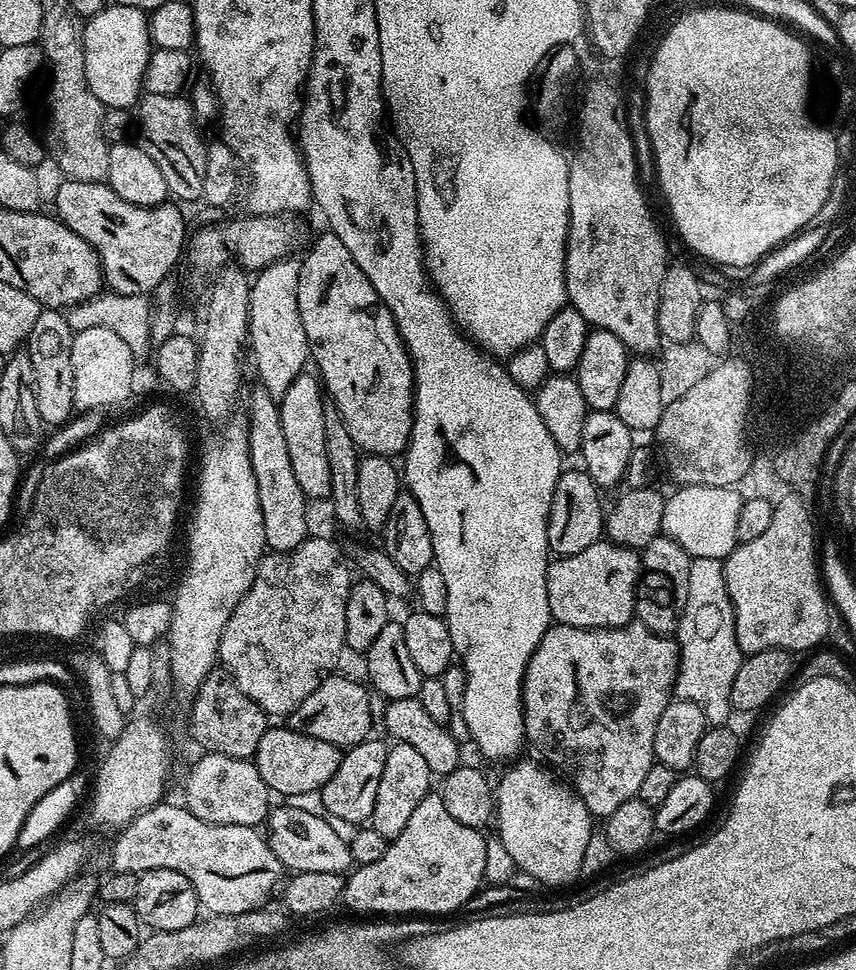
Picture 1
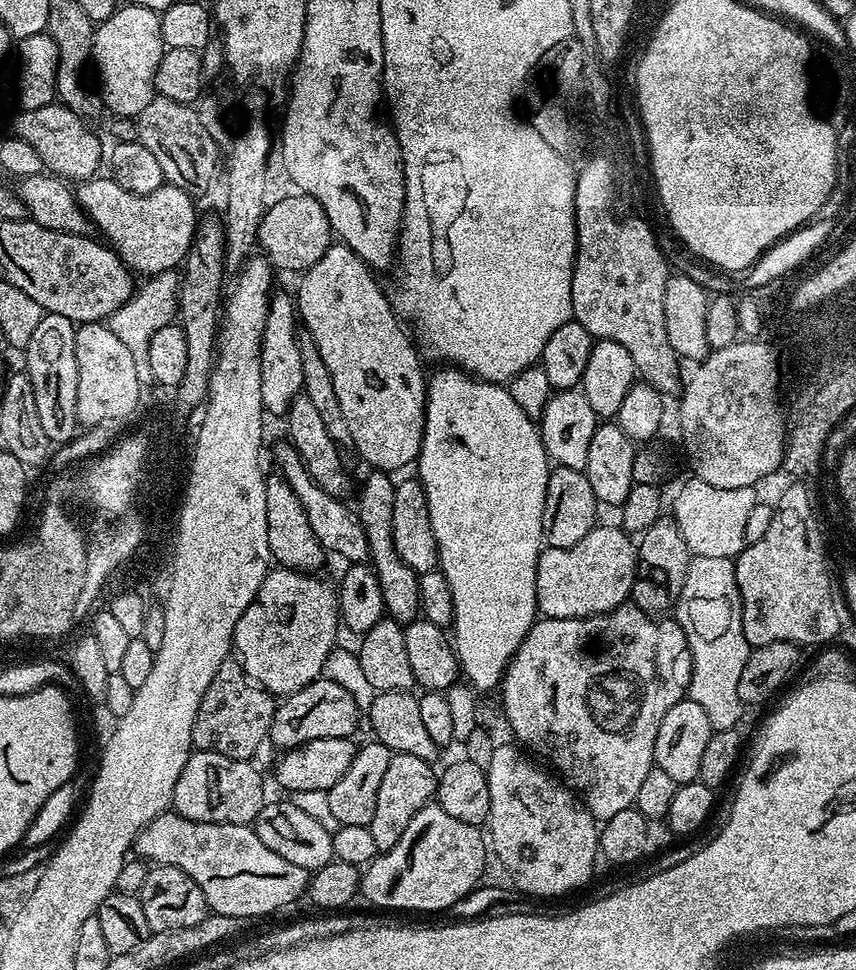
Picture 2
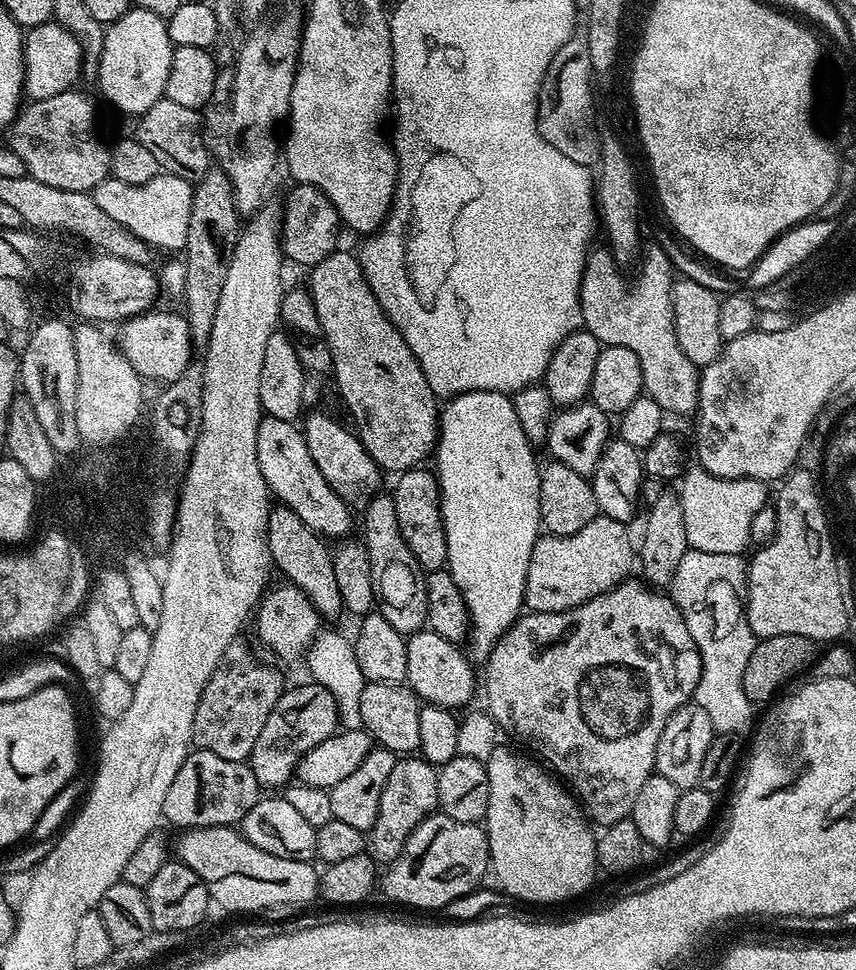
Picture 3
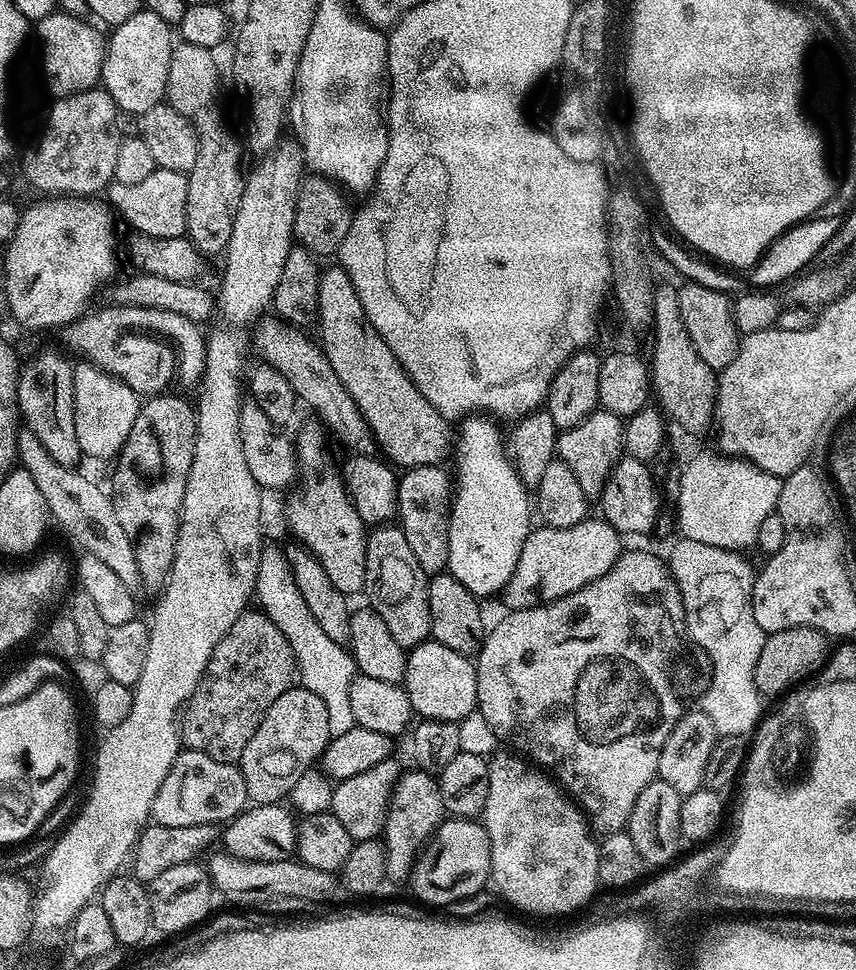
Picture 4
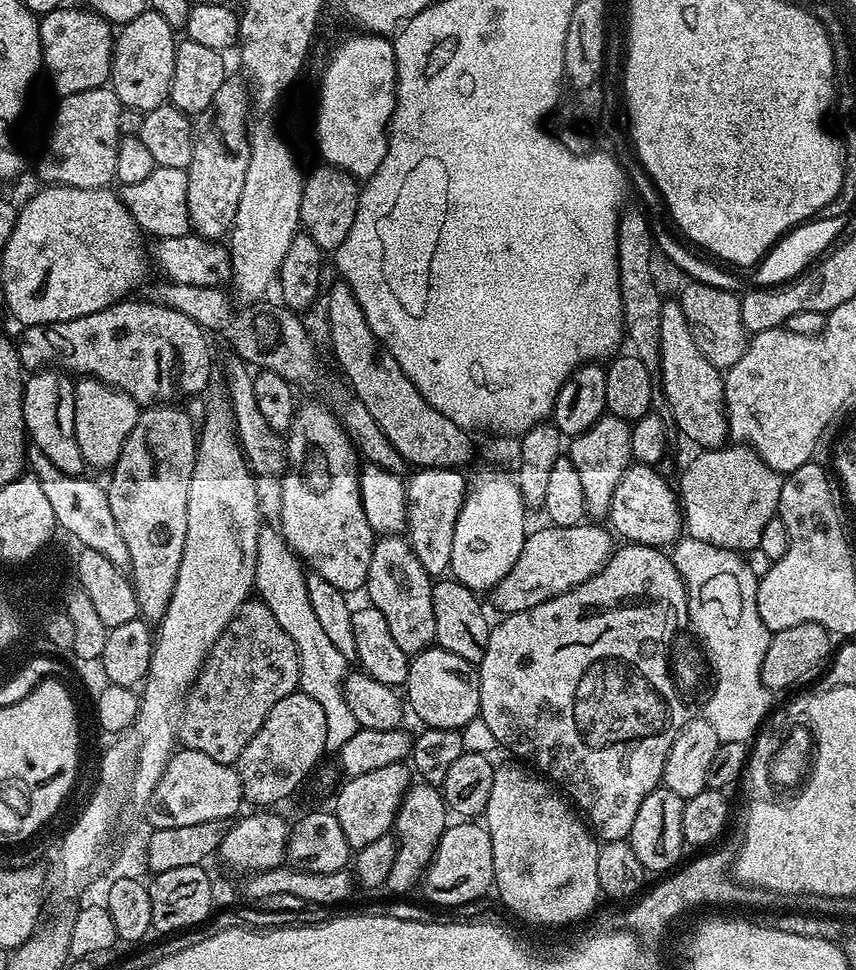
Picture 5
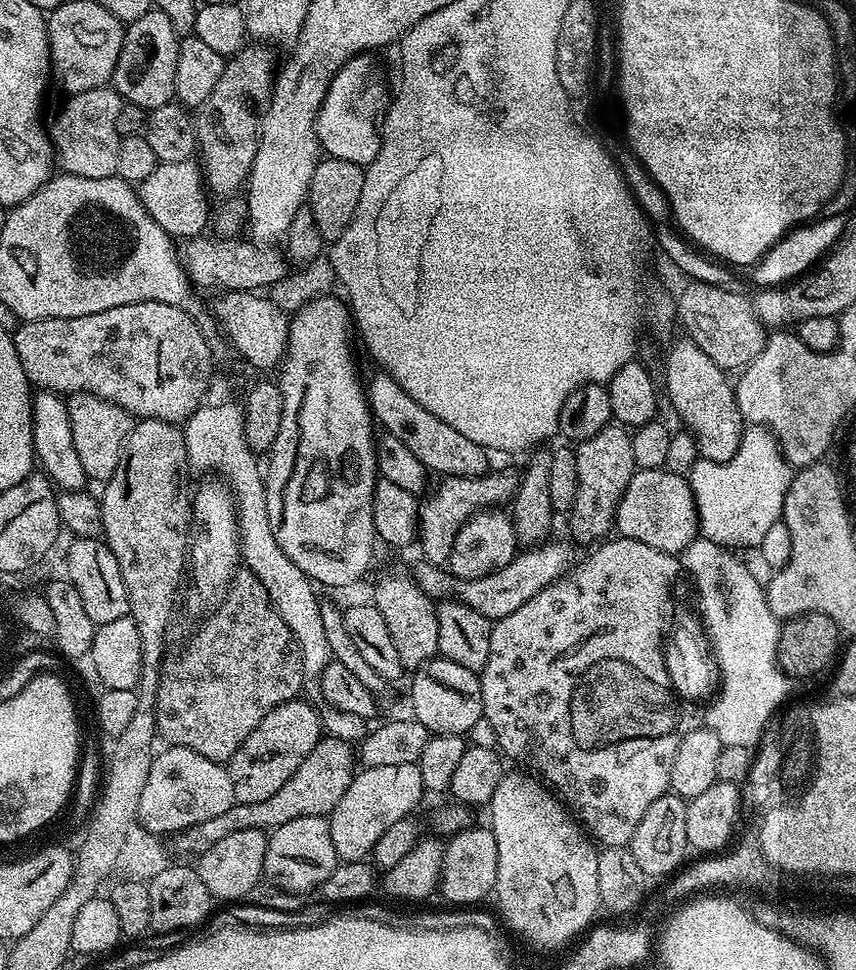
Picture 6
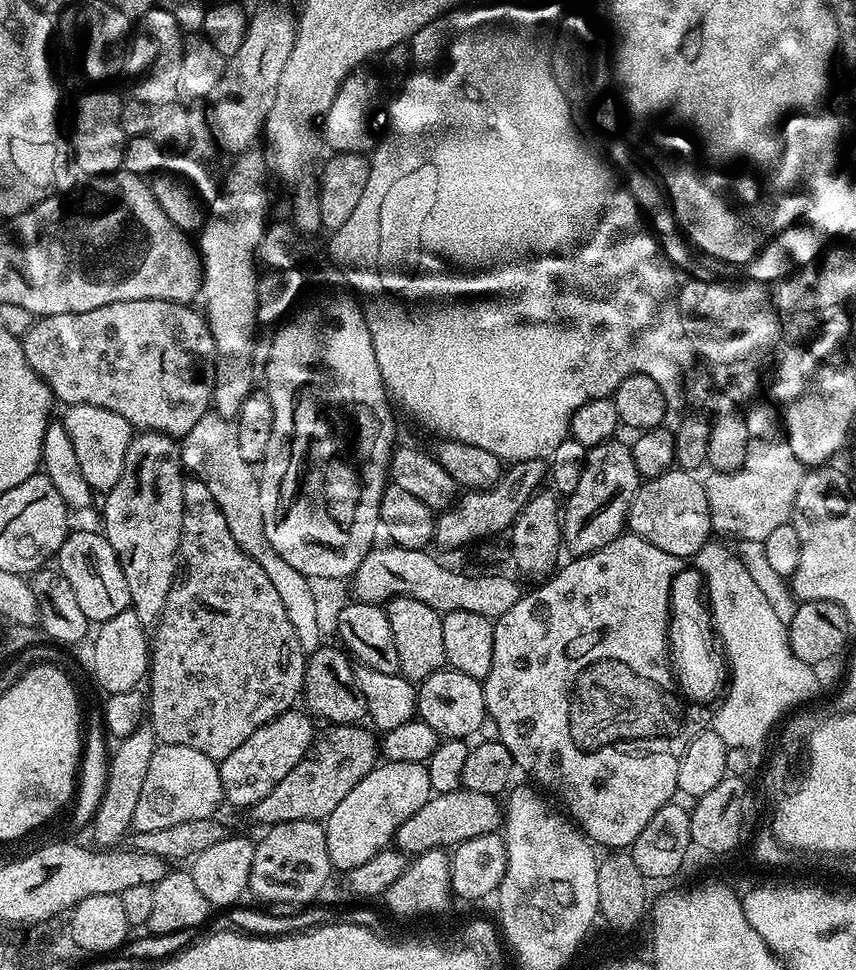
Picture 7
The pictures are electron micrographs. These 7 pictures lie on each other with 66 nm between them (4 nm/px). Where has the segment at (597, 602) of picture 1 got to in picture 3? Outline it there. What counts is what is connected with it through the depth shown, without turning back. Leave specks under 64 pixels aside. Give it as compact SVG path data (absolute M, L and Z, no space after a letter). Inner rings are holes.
M596 515L587 522L582 530L569 536L544 534L539 537L530 554L530 566L526 566L526 590L524 591L524 608L528 612L561 612L578 607L582 602L598 594L610 591L629 575L634 562L634 544L628 537L625 521L615 520L609 516Z

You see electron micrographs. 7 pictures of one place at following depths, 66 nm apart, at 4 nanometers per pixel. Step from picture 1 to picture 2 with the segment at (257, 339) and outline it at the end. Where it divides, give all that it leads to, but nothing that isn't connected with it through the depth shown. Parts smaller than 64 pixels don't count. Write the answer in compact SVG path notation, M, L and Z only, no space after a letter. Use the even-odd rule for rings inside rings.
M273 295L268 302L266 330L262 334L262 402L265 413L272 412L280 418L287 417L288 407L301 395L302 354L296 341L298 335L298 313L293 297Z

